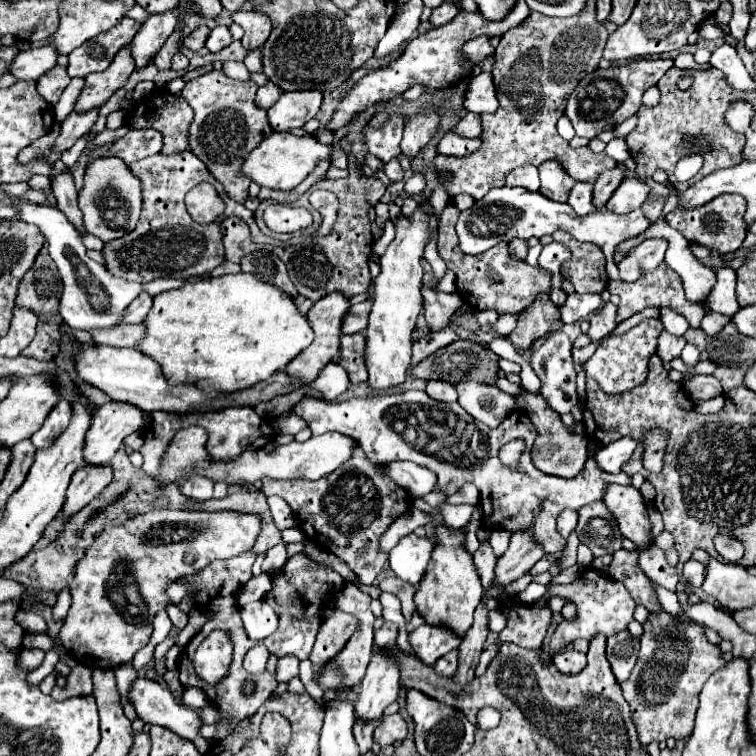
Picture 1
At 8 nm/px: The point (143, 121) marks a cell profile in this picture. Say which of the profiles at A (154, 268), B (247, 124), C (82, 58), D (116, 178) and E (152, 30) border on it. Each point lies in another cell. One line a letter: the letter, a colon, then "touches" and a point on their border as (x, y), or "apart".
A: touches (175, 152)
B: touches (191, 122)
C: apart
D: apart
E: apart

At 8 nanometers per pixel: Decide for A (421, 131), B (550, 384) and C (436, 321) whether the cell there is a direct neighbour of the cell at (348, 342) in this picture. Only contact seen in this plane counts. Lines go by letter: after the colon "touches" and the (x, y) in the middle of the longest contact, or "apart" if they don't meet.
A: apart
B: apart
C: apart

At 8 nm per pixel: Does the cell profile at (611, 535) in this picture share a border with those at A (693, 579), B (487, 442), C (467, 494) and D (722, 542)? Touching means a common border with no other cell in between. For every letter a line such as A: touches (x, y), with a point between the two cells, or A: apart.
A: apart
B: touches (589, 504)
C: apart
D: apart

